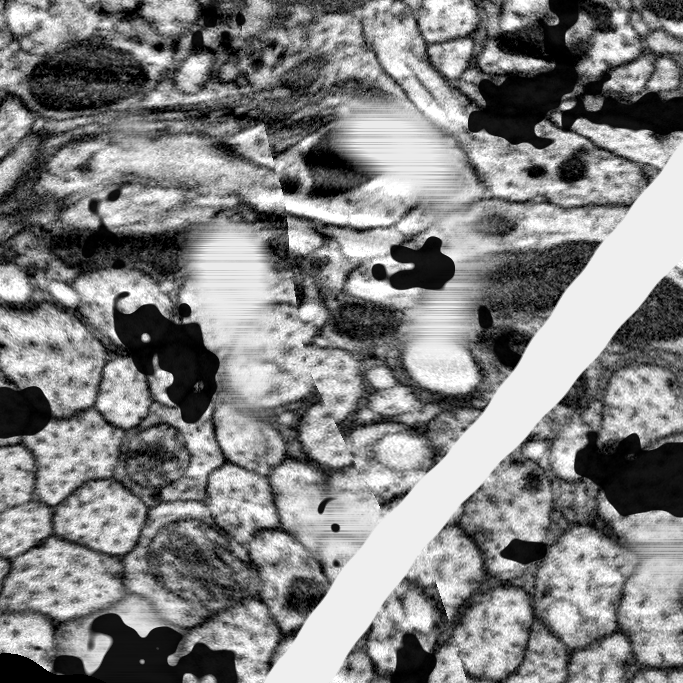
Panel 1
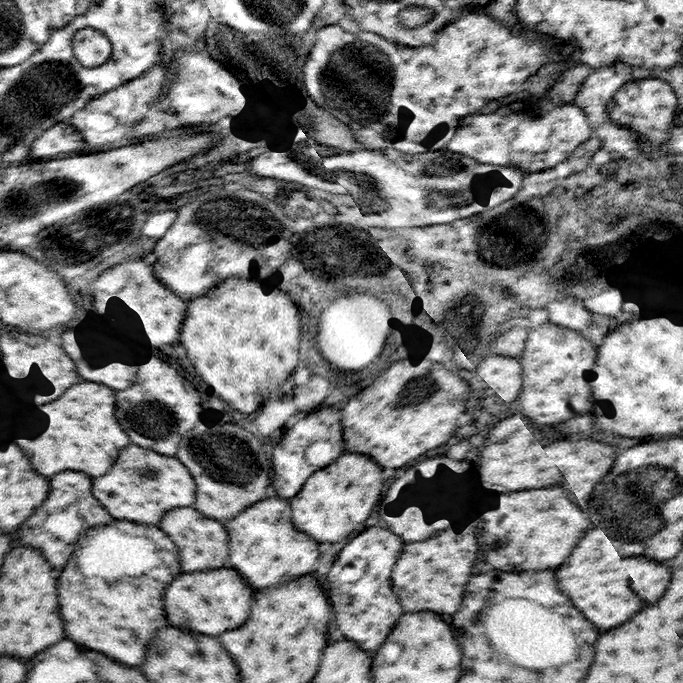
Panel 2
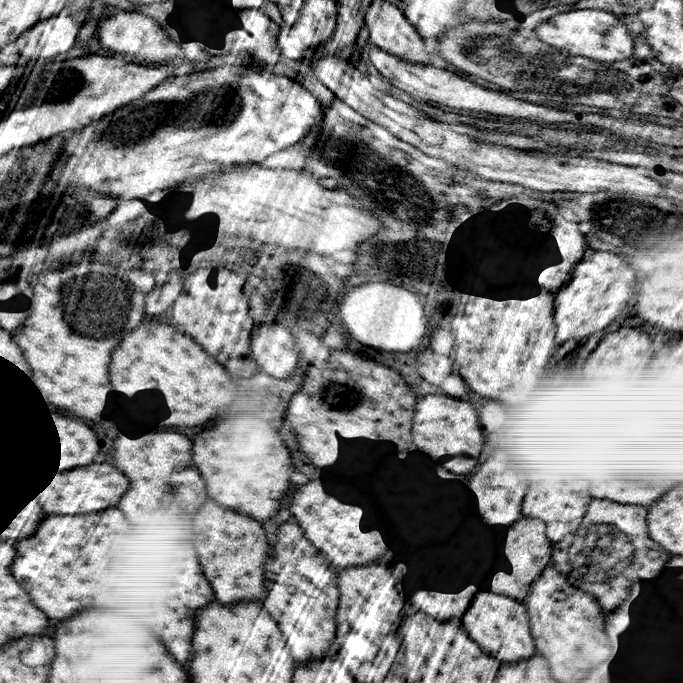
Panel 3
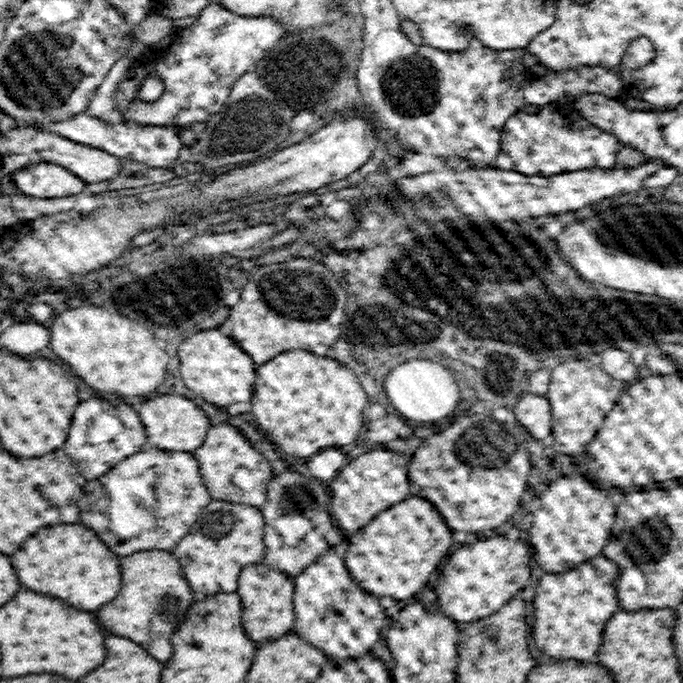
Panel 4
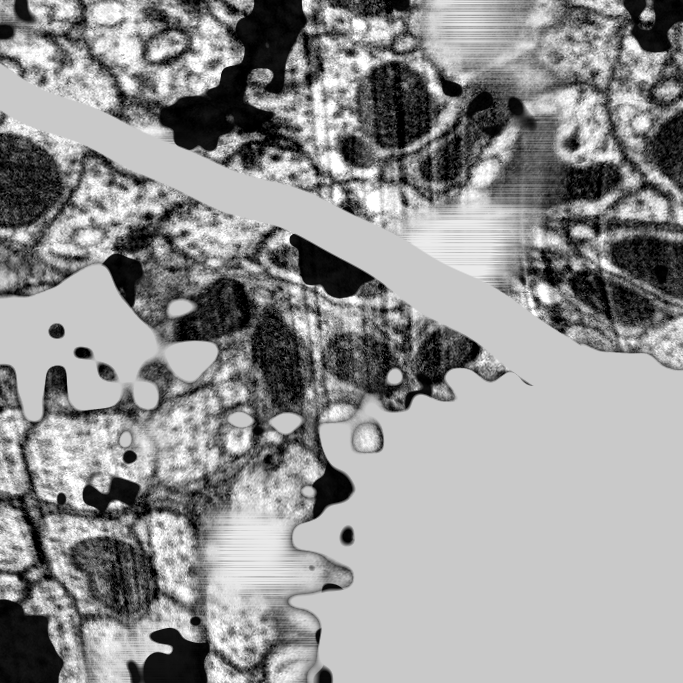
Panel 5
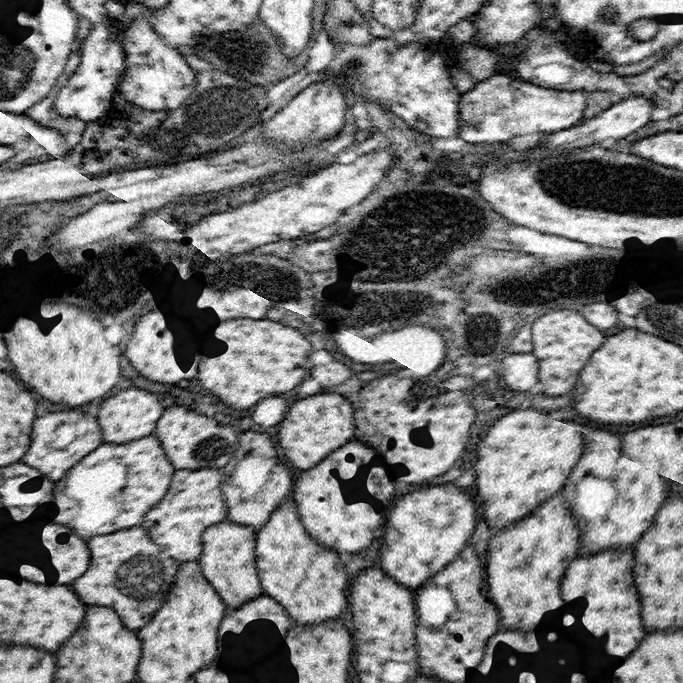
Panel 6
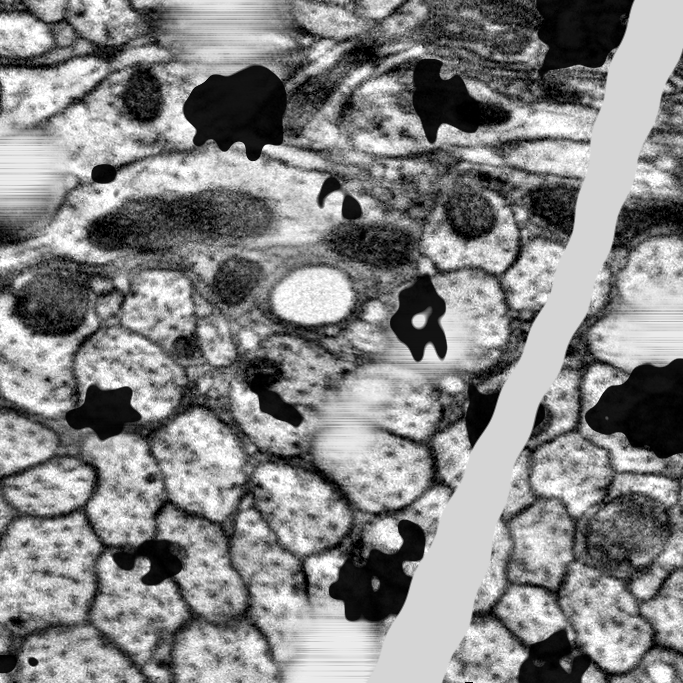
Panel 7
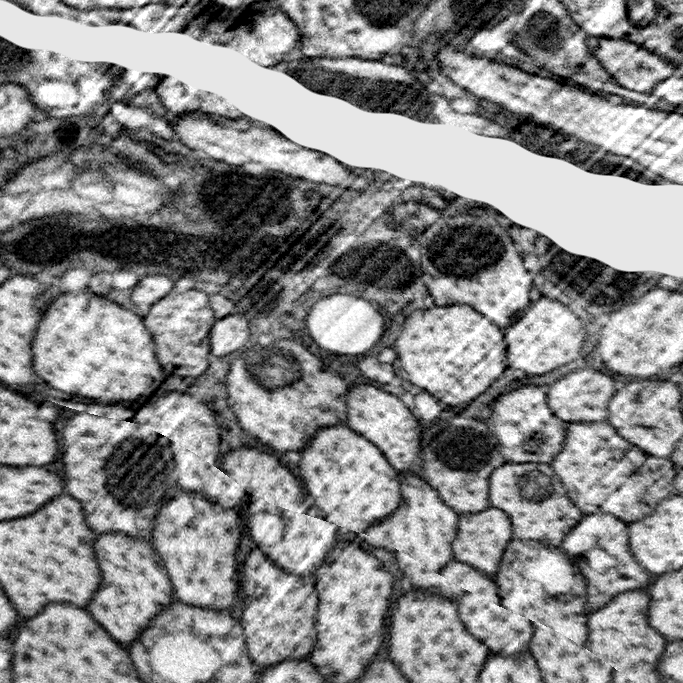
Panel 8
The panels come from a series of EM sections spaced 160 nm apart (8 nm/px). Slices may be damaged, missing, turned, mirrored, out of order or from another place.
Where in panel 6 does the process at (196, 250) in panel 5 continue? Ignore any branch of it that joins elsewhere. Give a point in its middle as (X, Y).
(503, 108)

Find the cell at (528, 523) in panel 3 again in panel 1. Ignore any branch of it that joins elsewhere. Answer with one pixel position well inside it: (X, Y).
(295, 587)

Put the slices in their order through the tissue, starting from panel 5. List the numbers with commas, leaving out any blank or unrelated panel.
5, 2, 8, 4, 6, 3, 7, 1

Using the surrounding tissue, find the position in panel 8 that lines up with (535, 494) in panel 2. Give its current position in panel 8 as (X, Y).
(196, 496)

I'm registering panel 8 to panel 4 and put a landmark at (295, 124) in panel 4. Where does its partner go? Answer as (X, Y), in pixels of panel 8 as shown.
(498, 30)

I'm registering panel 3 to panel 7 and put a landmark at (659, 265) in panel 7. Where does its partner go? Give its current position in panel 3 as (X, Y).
(681, 279)

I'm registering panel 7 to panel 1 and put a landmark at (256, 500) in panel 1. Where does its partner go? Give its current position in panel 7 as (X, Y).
(544, 480)

